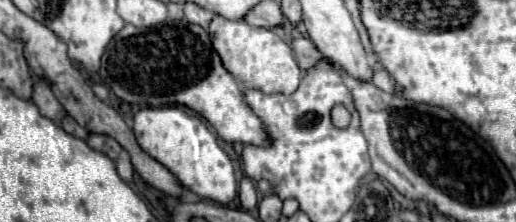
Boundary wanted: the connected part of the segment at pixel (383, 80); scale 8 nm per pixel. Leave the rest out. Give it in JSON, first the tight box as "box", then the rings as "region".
{"box":[371,69,395,93],"region":[[[375,69],[373,71],[373,79],[371,79],[379,89],[383,89],[383,91],[391,91],[391,93],[395,93],[395,87],[393,87],[393,83],[391,83],[391,77],[385,73],[385,71],[379,71],[379,69]]]}

